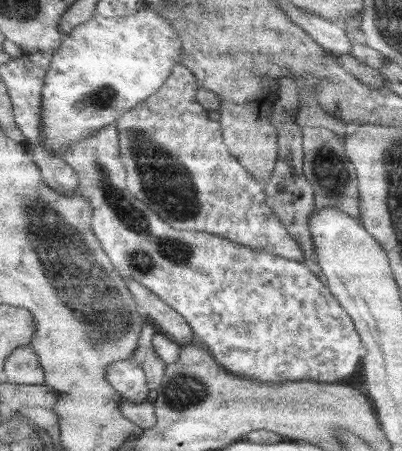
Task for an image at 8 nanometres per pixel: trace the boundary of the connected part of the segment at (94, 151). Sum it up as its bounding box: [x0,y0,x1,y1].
[59,125,362,383]

